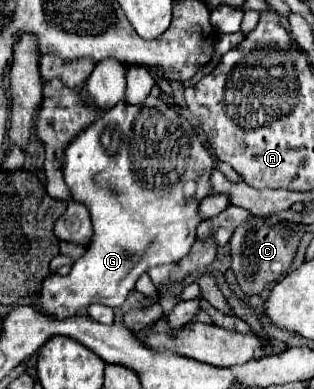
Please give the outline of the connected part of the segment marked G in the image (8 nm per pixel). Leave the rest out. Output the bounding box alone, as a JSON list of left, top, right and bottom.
[34,95,214,319]

